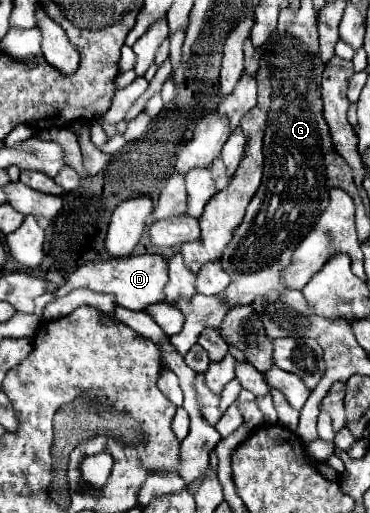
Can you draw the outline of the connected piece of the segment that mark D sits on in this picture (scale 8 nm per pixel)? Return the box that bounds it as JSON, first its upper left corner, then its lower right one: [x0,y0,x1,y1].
[57,254,167,310]

